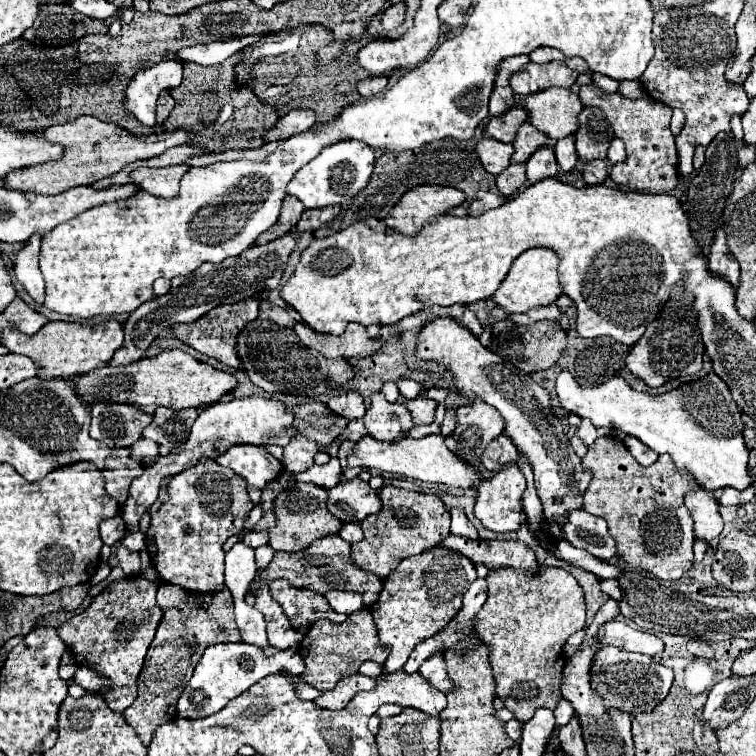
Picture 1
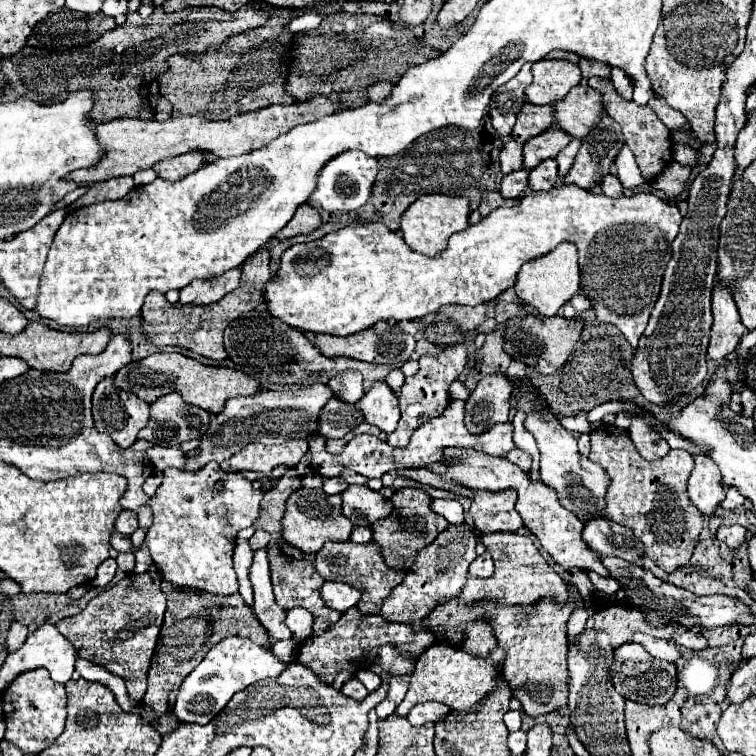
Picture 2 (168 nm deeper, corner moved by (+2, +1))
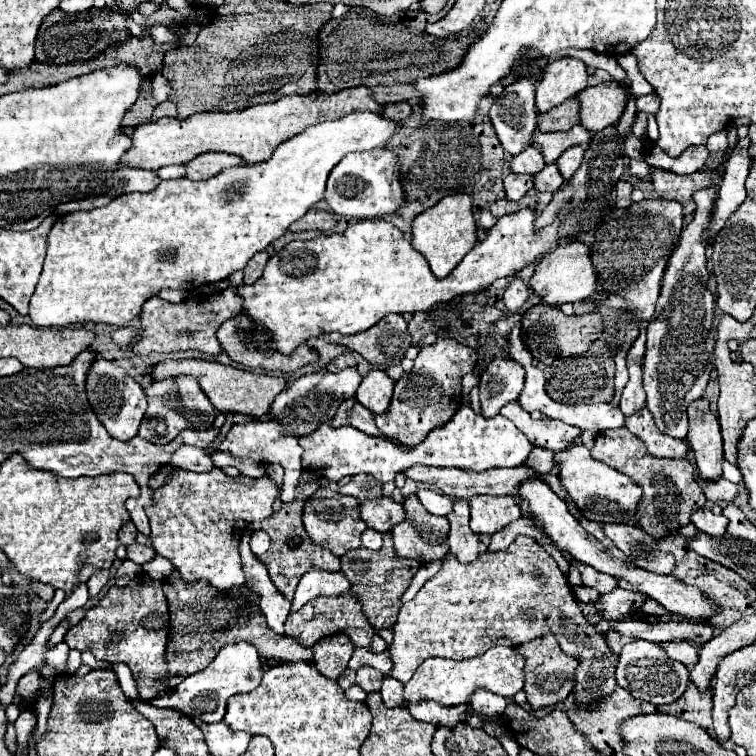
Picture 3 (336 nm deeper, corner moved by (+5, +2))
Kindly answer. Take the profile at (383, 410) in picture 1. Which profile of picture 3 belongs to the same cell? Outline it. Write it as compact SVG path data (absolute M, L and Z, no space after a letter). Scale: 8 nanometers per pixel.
M372 369L362 377L362 383L356 389L356 399L366 409L378 415L388 409L392 399L392 389L394 381L382 369Z

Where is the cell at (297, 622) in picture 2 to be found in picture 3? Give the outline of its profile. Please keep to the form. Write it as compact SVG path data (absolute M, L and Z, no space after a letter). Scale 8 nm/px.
M308 569L296 589L292 611L298 611L300 607L320 595L340 595L350 589L350 581L340 573L332 571L322 571L322 569Z

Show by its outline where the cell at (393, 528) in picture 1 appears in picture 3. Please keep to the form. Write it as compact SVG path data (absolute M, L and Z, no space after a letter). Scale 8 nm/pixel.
M410 495L402 505L406 509L406 519L392 529L396 553L420 563L446 557L450 547L446 541L450 531L448 519L430 515L416 495Z

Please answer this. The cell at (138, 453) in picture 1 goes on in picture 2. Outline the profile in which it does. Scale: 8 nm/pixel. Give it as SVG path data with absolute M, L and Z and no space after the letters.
M151 446L147 450L147 458L151 460L151 464L157 468L157 470L165 470L169 466L175 466L175 468L183 468L185 466L185 454L179 450L179 446L173 446L173 448L163 448L163 446Z

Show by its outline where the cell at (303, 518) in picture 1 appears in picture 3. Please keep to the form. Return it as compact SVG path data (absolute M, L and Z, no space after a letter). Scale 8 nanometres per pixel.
M320 487L304 505L304 527L310 539L316 545L322 545L330 549L336 557L342 557L350 549L360 547L360 535L368 529L358 513L360 499L342 495L338 491L332 491L330 487Z

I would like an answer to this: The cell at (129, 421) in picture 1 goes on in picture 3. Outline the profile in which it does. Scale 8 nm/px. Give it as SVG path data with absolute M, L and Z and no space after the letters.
M96 353L94 363L90 365L90 371L86 375L86 393L96 417L114 439L128 441L138 433L140 421L146 413L146 395L142 385L136 383L122 367L106 361L100 353Z

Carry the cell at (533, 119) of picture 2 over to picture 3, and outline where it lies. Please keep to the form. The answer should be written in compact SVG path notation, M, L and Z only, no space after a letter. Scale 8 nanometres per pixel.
M568 99L564 105L558 105L556 109L548 113L538 115L538 131L550 133L550 131L566 131L580 123L580 105L578 99Z

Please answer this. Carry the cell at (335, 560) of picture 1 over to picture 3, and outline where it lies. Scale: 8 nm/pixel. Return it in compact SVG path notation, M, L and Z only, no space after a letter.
M384 533L384 547L380 551L370 551L370 549L352 549L350 553L340 557L342 561L342 573L348 577L354 595L362 603L362 611L370 619L372 627L376 631L380 629L392 629L394 621L398 619L398 611L402 607L400 599L404 591L410 587L412 577L416 571L422 567L422 563L414 559L402 559L394 553L394 541L390 533Z

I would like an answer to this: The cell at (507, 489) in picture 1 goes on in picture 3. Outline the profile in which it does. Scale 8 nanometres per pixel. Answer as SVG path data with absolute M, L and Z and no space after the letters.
M478 495L470 499L470 529L474 533L498 533L508 523L522 517L514 497Z

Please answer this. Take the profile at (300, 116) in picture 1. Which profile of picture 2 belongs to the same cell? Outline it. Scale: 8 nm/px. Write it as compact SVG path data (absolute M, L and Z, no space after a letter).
M311 98L305 102L293 102L293 104L273 104L257 112L247 112L239 116L231 116L227 120L205 120L199 116L185 116L185 118L169 118L165 122L157 120L109 120L95 126L95 138L97 142L107 150L99 162L91 168L75 170L73 174L67 174L63 180L77 182L77 184L95 184L103 182L115 176L133 176L137 170L151 168L155 162L161 162L165 158L173 158L191 150L209 150L211 154L219 158L229 156L241 156L251 150L263 148L277 136L289 132L297 124L307 124L313 120L319 120L327 114L337 112L337 104L329 98Z

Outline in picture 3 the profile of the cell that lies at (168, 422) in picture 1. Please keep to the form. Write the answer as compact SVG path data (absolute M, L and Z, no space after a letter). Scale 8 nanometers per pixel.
M190 375L152 381L150 385L144 387L144 395L148 399L148 409L146 409L146 415L142 419L138 437L146 439L146 441L154 441L156 445L164 445L164 443L176 439L176 435L186 427L210 429L216 415L218 415L214 405L210 405L210 399L202 393L198 379L194 379Z

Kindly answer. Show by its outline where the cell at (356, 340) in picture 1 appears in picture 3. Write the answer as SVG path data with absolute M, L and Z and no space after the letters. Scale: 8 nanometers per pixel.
M386 315L378 325L350 337L330 333L326 339L360 353L368 363L376 367L388 367L394 363L398 365L410 347L408 323L402 315Z

